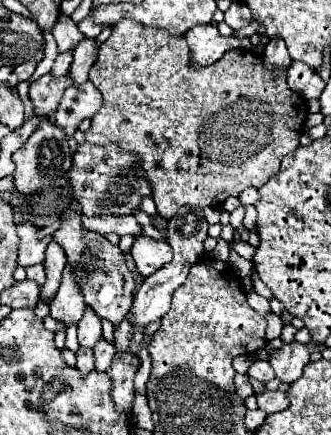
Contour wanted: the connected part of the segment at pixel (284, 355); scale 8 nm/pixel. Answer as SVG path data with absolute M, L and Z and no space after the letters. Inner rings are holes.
M289 343L289 345L283 345L279 351L275 351L271 355L271 365L275 369L275 375L281 379L281 381L297 381L303 373L303 367L309 363L309 347L303 345L303 343Z

